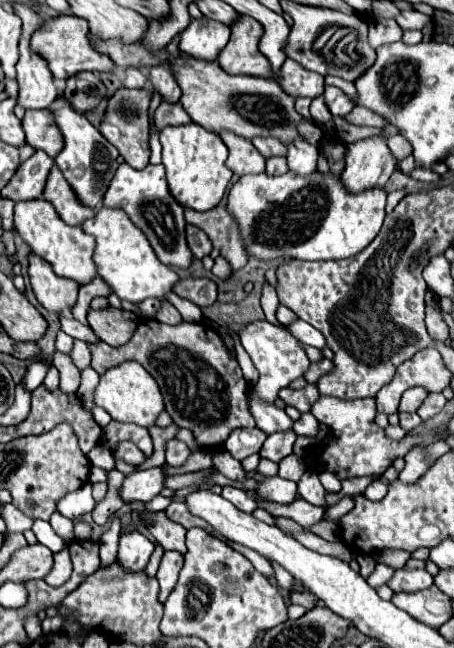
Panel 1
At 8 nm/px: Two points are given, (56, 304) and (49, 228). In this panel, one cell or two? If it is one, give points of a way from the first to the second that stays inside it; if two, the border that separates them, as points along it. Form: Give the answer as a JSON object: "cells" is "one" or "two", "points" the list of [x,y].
{"cells":"two","points":[[32,253],[37,254],[40,258],[46,260],[48,264],[51,264],[54,274],[73,280],[73,283],[76,283],[77,287],[79,287]]}

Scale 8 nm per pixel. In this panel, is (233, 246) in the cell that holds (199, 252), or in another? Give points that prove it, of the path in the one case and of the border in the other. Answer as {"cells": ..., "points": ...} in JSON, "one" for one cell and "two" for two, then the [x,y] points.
{"cells":"two","points":[[187,224],[200,227],[208,235],[208,238],[212,241],[213,247]]}

